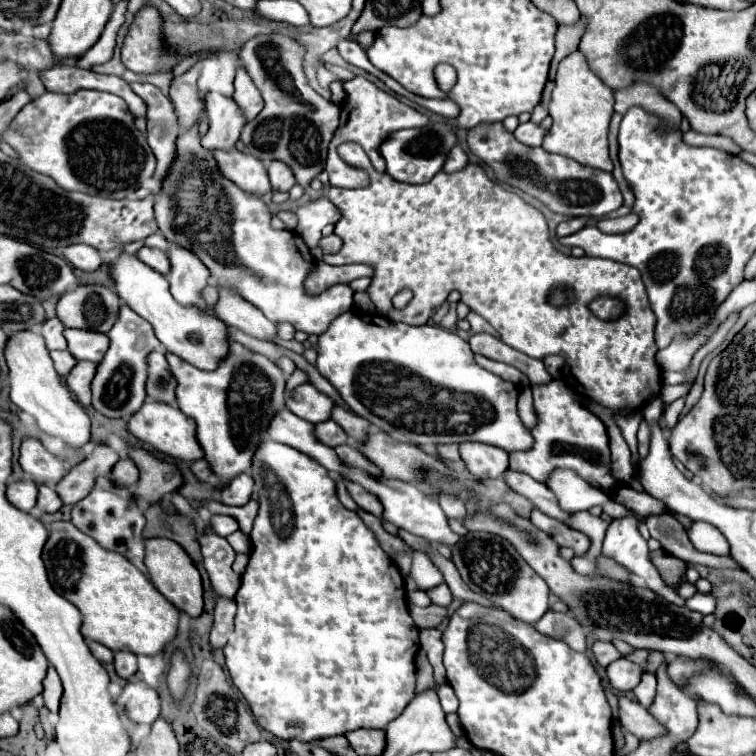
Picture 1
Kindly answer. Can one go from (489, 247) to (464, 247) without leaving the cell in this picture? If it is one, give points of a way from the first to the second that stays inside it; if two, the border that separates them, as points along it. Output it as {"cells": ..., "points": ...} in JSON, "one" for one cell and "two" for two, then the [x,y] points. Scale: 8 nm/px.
{"cells":"one","points":[[476,249]]}

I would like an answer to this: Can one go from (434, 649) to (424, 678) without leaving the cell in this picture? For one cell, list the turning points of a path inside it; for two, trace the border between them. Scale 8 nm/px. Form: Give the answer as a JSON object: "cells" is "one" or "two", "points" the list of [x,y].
{"cells":"two","points":[[421,648],[426,652],[428,661],[431,664],[431,667],[433,668],[433,676],[435,679],[435,683],[437,684],[436,687]]}

